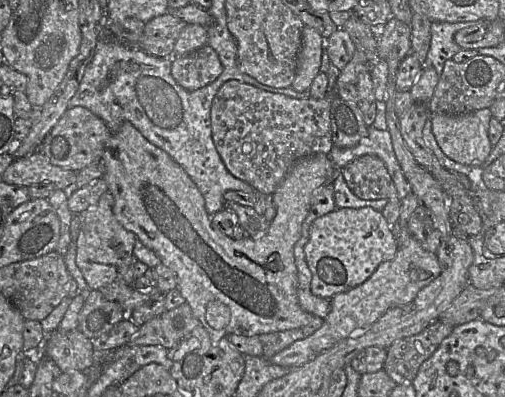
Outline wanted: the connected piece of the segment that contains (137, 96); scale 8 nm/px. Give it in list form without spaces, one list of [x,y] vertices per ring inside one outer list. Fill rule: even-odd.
[[[208,27],[207,37],[207,44],[217,53],[223,70],[214,82],[196,91],[188,91],[176,83],[171,75],[171,58],[160,59],[129,48],[127,42],[100,38],[69,104],[70,108],[81,106],[90,110],[112,133],[117,132],[123,122],[130,122],[146,140],[165,151],[181,166],[202,194],[207,213],[213,216],[224,209],[227,191],[257,192],[226,169],[214,145],[211,105],[219,89],[227,81],[235,80],[297,99],[310,98],[310,89],[298,92],[291,87],[269,87],[244,73],[239,67],[236,42],[227,27],[221,30]]]

